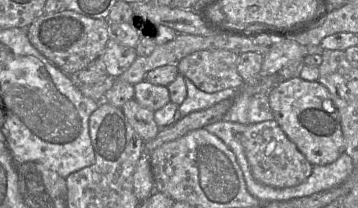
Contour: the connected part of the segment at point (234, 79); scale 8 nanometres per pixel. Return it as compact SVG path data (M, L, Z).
M225 49L196 51L182 58L177 66L184 77L207 93L223 89L241 89L243 80L238 74L239 54Z

